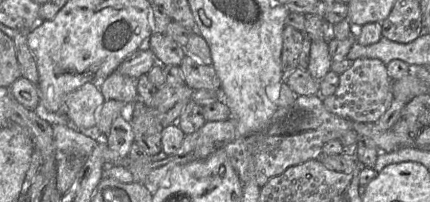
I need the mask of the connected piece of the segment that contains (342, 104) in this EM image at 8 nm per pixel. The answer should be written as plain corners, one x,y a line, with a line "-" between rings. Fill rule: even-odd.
356,59
339,77
336,91
322,99
324,107
341,118
361,123
376,123
394,99
394,80
388,75
386,65
379,59

